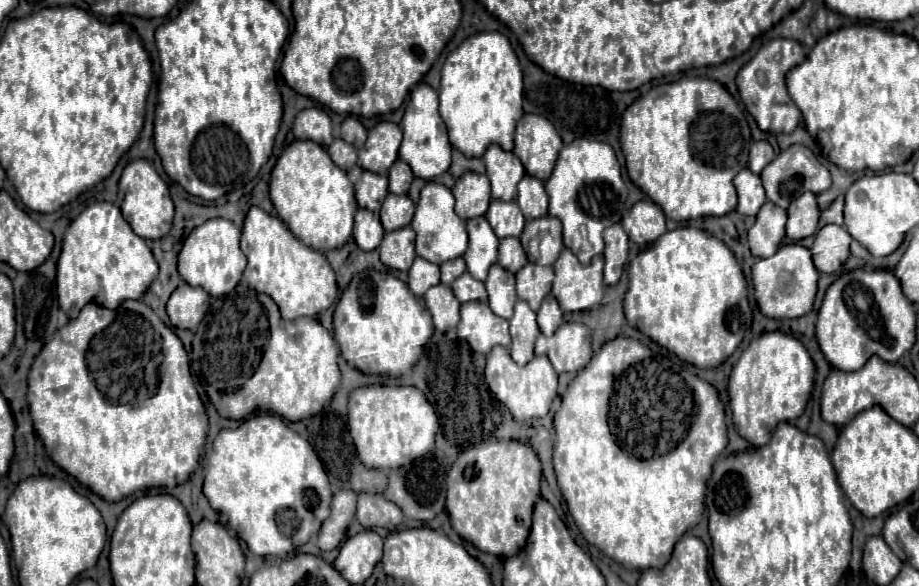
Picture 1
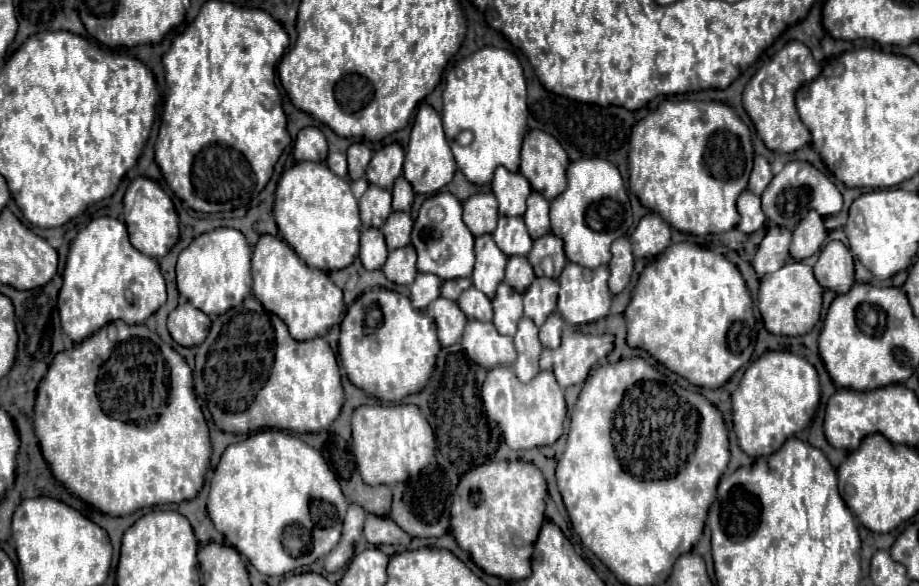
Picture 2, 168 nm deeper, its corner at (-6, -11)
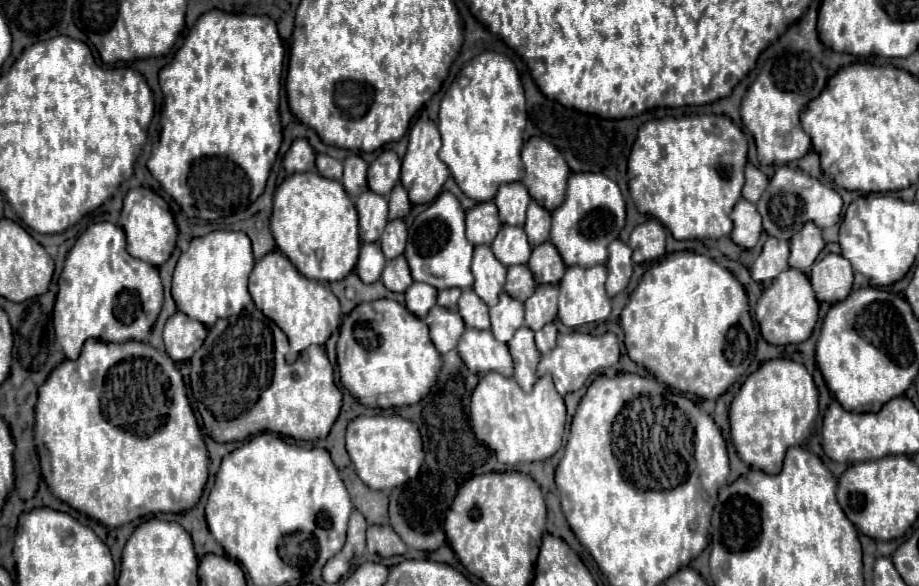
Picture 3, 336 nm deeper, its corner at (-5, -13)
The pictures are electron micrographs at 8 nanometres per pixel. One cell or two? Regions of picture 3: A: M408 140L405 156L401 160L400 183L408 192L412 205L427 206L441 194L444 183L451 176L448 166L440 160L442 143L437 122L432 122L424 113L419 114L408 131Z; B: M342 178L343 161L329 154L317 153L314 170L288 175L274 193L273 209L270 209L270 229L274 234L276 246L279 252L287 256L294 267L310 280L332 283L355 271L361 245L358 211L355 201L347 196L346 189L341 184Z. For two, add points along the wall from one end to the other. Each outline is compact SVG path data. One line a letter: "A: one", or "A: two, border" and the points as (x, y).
A: one
B: two, border (316, 168), (326, 178), (340, 181)

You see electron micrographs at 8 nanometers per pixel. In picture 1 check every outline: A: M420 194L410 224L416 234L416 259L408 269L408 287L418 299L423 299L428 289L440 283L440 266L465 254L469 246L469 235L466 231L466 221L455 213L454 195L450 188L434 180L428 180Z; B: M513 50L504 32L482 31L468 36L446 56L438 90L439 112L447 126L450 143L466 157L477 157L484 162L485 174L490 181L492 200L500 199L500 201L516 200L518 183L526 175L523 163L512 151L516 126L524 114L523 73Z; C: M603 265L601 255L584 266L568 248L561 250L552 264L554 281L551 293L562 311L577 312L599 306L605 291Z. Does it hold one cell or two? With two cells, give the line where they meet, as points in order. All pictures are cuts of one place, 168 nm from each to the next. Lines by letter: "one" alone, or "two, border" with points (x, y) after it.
A: two, border (416, 256), (427, 258), (439, 266)
B: two, border (511, 151), (496, 143), (490, 143), (482, 153), (481, 159)
C: one

